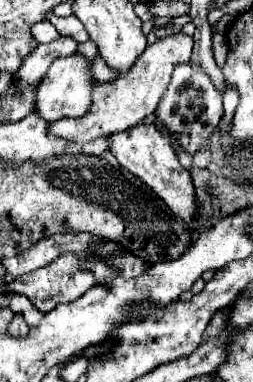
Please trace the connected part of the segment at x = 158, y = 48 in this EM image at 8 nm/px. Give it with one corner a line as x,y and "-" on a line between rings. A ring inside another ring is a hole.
172,34
172,36
160,38
156,44
148,46
144,50
144,54
140,54
140,58
136,60
136,66
132,66
132,70
128,70
128,74
120,74
116,80
98,84
94,88
92,110
88,114
84,114
80,118
62,118
60,122
54,122
50,126
50,134
62,136
74,144
84,144
96,136
110,136
110,134
126,130
134,124
152,122
154,110
170,82
174,66
180,62
188,62
192,48
194,48
194,38
186,36
186,34
-
130,112
132,112
132,120
122,120
126,114
130,116

